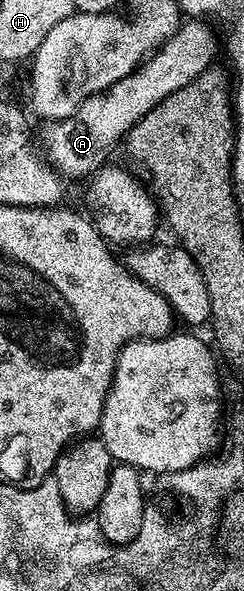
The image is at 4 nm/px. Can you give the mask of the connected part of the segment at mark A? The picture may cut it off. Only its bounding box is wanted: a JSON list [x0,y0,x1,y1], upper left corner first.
[41,18,221,178]

